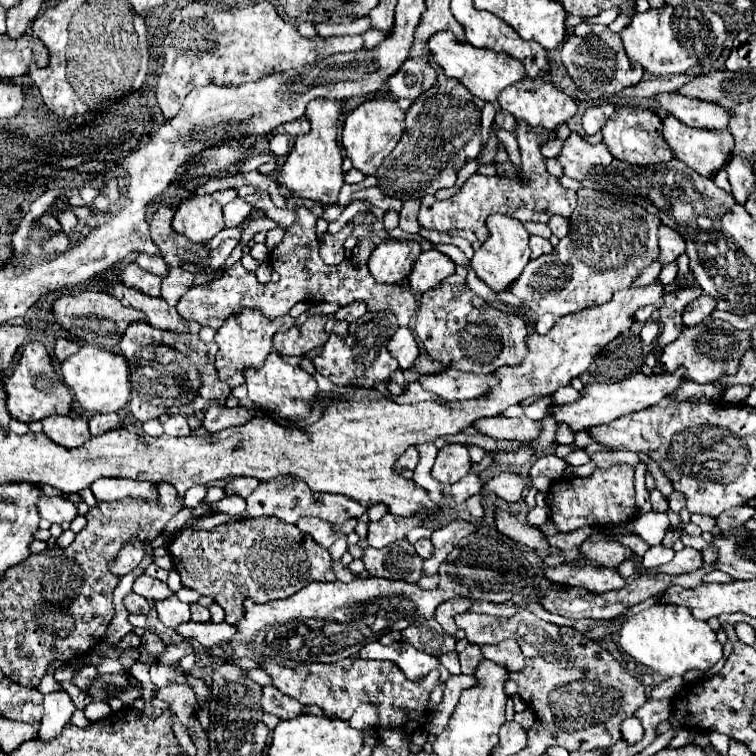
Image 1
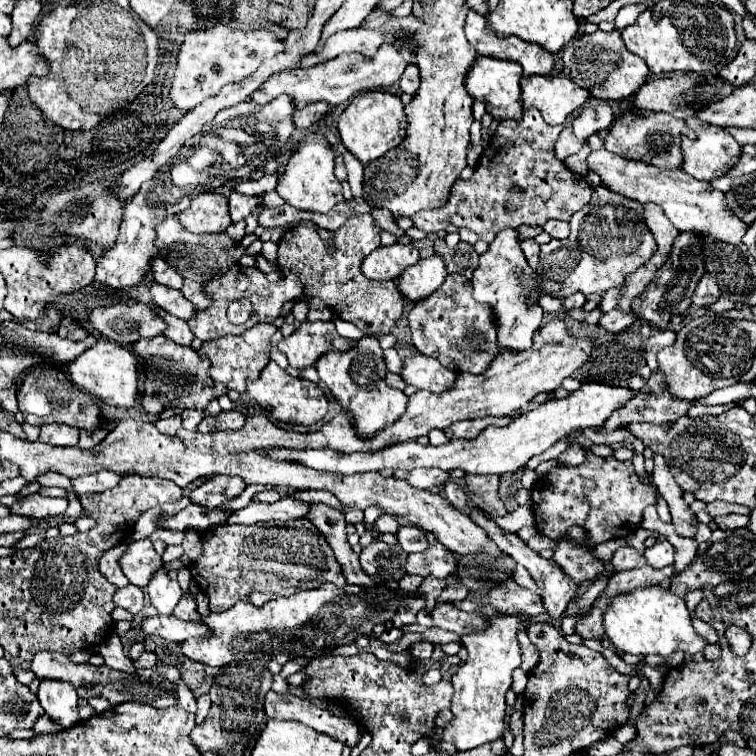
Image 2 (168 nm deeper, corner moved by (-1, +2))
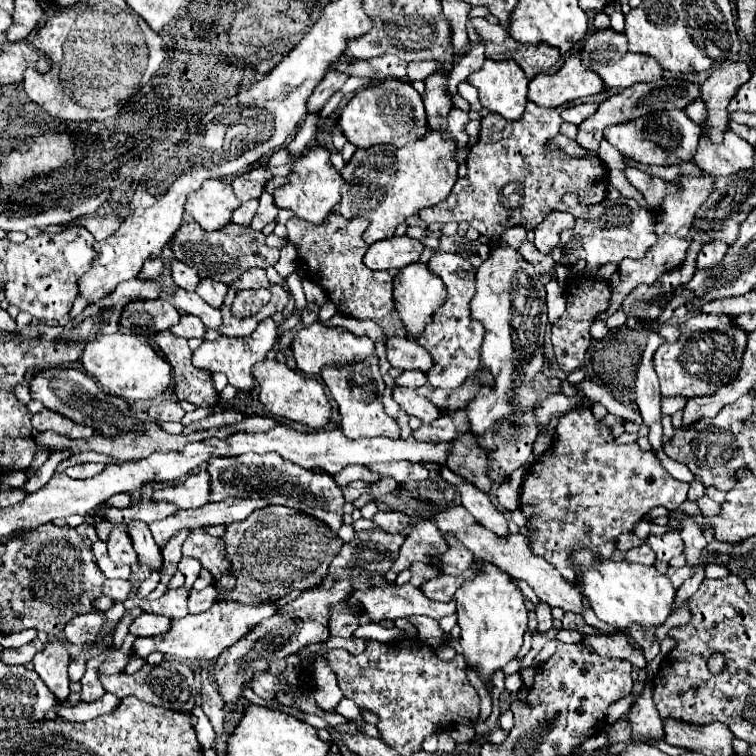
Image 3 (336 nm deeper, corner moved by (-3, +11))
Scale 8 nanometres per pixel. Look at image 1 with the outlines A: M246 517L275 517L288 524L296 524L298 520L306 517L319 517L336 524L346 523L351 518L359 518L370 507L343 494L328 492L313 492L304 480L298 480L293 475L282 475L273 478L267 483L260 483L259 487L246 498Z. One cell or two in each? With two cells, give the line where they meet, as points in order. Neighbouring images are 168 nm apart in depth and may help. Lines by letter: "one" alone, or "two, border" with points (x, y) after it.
A: one

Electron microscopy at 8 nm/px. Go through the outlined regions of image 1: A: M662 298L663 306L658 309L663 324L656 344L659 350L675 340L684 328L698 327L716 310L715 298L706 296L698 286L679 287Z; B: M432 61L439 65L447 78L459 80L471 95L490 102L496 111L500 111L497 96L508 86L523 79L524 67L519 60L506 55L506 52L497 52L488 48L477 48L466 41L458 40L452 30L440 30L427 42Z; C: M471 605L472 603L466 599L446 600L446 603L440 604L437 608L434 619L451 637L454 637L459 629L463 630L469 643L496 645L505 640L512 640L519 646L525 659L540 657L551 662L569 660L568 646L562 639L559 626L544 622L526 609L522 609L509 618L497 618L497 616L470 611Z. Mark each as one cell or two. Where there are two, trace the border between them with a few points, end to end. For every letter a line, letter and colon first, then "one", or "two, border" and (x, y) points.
A: two, border (704, 293), (691, 301), (682, 310), (681, 321), (684, 327)
B: one
C: two, border (469, 611), (459, 612), (454, 617), (454, 622), (459, 628)

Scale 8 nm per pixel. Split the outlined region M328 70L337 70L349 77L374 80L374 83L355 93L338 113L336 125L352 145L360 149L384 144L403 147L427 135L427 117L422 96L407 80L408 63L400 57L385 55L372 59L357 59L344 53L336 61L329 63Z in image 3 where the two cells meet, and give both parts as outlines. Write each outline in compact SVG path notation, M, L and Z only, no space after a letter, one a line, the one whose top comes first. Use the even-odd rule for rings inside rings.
M352 55L340 56L329 63L328 70L337 70L349 77L369 78L374 82L407 78L408 63L397 56L385 55L372 59L357 59Z
M407 78L386 79L371 83L341 108L336 125L340 127L347 141L360 149L384 144L403 147L409 142L424 138L428 132L425 105L422 96Z

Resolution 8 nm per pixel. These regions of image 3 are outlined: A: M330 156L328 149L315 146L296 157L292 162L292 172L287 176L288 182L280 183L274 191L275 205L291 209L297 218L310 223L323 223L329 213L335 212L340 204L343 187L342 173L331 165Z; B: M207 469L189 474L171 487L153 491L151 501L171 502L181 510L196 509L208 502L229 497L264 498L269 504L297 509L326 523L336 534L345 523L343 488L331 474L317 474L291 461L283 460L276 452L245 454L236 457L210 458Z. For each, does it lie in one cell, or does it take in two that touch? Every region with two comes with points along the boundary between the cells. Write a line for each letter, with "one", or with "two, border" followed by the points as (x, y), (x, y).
A: one
B: two, border (207, 469), (211, 477), (209, 486), (210, 501)

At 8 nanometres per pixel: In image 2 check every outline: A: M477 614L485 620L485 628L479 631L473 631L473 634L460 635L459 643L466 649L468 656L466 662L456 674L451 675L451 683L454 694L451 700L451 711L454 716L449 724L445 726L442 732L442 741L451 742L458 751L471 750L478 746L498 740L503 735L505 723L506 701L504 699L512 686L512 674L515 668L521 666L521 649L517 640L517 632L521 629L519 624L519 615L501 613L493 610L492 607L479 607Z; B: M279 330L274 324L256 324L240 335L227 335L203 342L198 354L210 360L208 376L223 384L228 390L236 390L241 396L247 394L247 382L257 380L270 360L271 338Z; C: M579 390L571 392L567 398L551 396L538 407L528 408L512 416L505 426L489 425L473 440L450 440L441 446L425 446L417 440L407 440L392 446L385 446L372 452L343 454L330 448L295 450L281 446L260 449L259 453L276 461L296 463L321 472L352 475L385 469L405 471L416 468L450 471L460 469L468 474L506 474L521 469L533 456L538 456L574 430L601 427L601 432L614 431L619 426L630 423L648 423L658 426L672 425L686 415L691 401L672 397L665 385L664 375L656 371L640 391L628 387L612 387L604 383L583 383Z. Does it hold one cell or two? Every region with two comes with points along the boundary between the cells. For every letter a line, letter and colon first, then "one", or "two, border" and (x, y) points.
A: one
B: one
C: two, border (640, 393), (637, 393), (626, 404), (616, 409), (603, 422), (602, 427)

